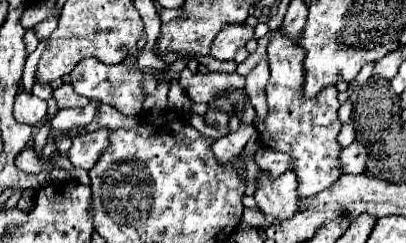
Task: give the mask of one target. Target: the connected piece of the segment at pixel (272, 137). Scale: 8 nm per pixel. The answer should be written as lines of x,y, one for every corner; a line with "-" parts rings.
280,30
272,32
270,44
268,44
268,64
270,64
270,82
266,86
266,98
268,98
268,118
264,124
254,122
260,142
290,154
296,162
294,172
298,176
298,196
308,198
312,194
318,194
332,186
340,176
340,146
336,142
336,136
340,132
340,120
338,120
338,90
336,86
326,86
320,90
316,98
304,98
302,96
302,60
304,60
304,48
294,44
288,36
280,34

